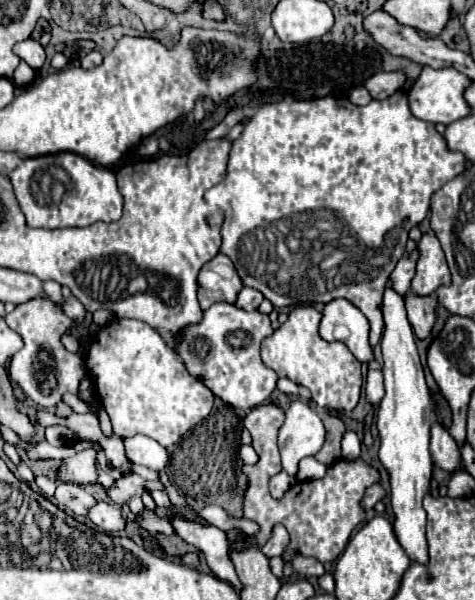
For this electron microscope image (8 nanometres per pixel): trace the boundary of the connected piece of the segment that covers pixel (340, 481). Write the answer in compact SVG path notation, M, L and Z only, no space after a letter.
M261 404L253 408L245 418L243 426L251 432L251 446L259 454L257 464L245 464L241 472L247 476L247 488L243 496L243 518L253 520L259 524L259 532L253 536L243 536L233 542L235 550L243 550L247 542L255 542L255 546L263 546L267 538L271 538L271 530L275 524L283 524L289 532L289 544L287 550L283 550L281 558L287 562L293 560L295 554L301 556L313 556L319 562L335 562L339 554L345 550L347 540L353 532L353 528L363 522L365 510L361 506L363 494L369 486L377 484L381 480L379 472L369 466L363 458L355 458L355 462L343 462L337 460L329 466L327 474L319 480L305 480L295 482L283 498L273 498L269 494L269 478L281 472L281 460L279 460L279 448L277 448L277 432L283 424L285 412L277 404Z

